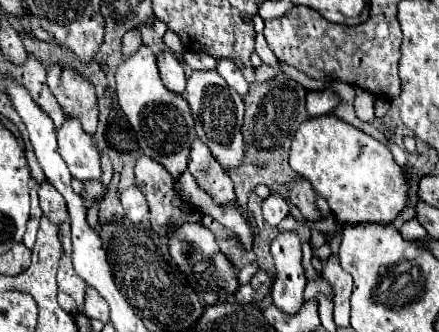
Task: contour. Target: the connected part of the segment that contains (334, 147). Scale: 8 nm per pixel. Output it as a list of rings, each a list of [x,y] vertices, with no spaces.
[[[334,115],[312,117],[298,127],[292,139],[290,167],[312,183],[314,191],[328,201],[332,215],[344,225],[388,225],[408,203],[408,175],[392,159],[388,147]]]

